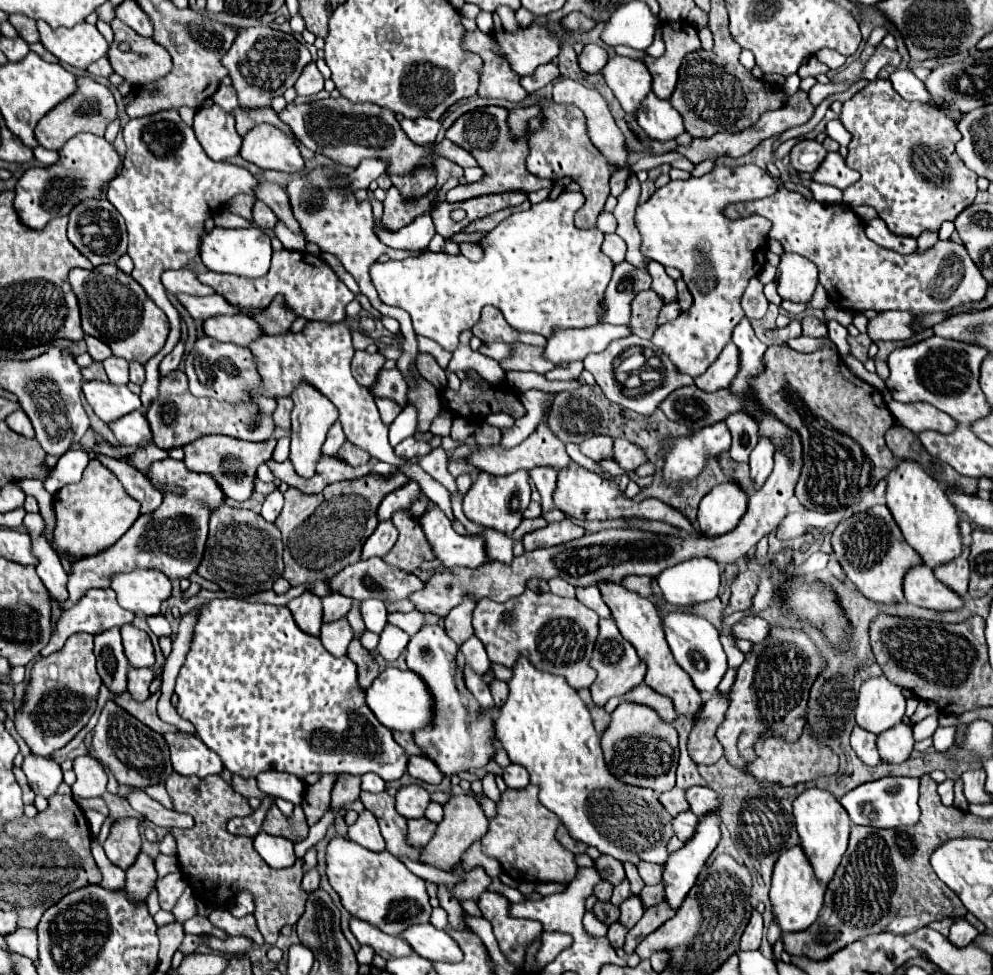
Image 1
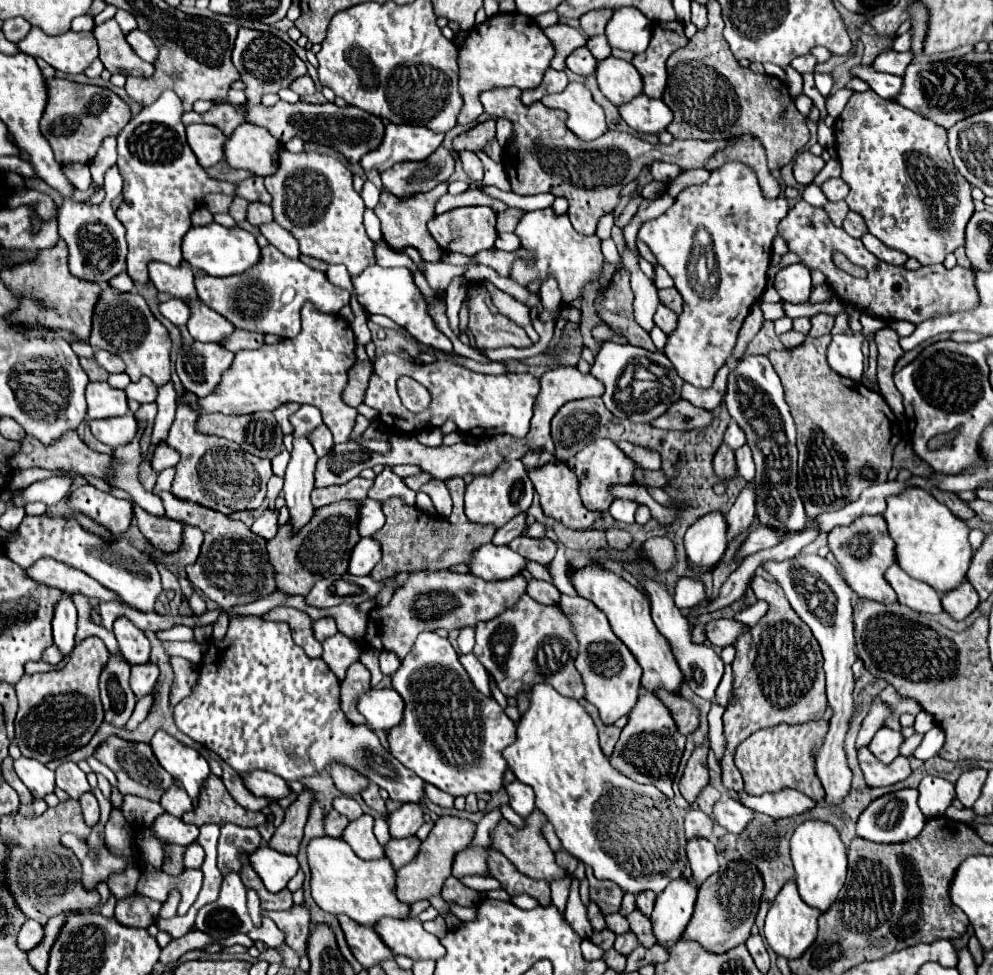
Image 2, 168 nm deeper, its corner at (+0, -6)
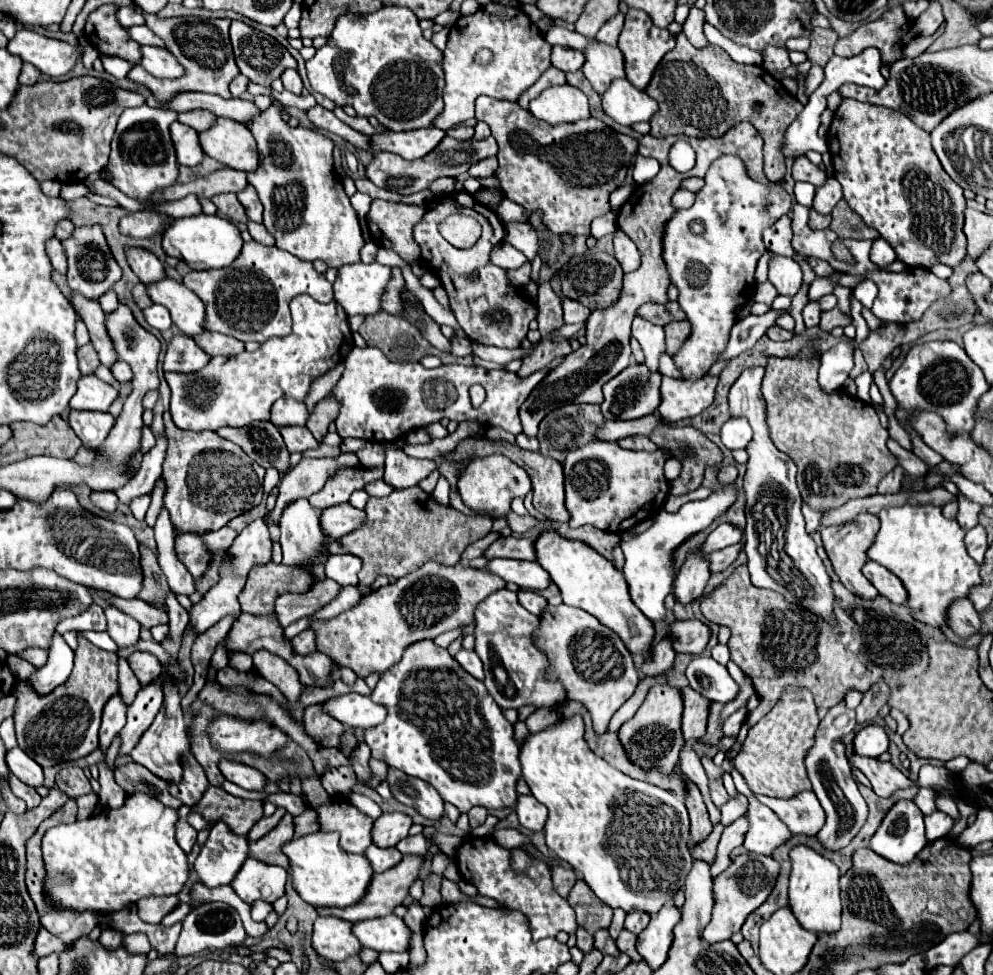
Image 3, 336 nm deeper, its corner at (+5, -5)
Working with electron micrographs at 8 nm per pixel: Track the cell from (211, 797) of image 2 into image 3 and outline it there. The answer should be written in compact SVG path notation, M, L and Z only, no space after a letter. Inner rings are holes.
M210 786L198 806L192 808L194 812L204 814L206 820L222 820L234 832L248 834L250 828L264 816L264 802L260 800L242 800L230 796L222 788Z

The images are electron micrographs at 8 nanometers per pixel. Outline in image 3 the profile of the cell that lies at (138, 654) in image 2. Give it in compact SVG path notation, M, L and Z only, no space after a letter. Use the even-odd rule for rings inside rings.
M110 606L104 610L104 614L108 620L108 634L120 648L132 646L138 642L140 624L134 618L130 618L124 612L118 612L118 608L110 608Z

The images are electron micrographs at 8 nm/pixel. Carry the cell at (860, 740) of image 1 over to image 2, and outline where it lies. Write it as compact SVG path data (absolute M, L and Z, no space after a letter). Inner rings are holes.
M867 747L859 749L857 753L859 753L859 765L861 765L863 775L867 779L867 785L871 785L871 787L887 787L887 785L899 783L909 777L909 773L903 773L905 771L903 761L895 761L891 765L885 765Z

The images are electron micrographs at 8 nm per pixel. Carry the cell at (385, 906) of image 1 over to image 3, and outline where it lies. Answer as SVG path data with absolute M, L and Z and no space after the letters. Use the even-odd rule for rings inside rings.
M314 832L300 838L292 838L288 844L282 846L282 852L290 860L292 872L292 886L300 894L300 898L316 908L322 906L336 906L346 908L356 904L370 884L370 864L364 856L348 854L338 846L336 832Z

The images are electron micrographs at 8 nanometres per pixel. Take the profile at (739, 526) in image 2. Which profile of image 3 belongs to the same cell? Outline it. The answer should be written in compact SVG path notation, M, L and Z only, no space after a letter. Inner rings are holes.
M722 524L714 532L710 532L710 536L706 538L706 542L702 544L702 552L710 554L710 552L716 552L716 550L728 548L732 544L738 544L740 538L742 538L742 532L736 526Z

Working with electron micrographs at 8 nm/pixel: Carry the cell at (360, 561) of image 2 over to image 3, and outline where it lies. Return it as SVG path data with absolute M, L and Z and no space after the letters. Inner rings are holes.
M352 554L330 556L326 562L326 576L338 582L340 586L348 586L348 584L356 586L360 568L362 568L362 562Z

